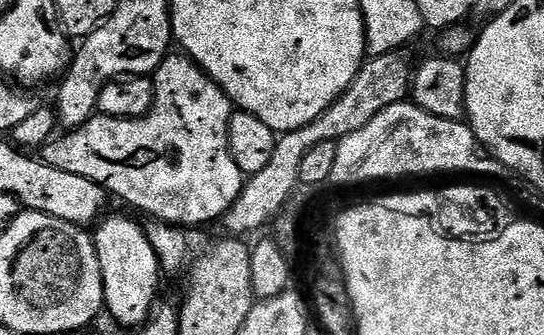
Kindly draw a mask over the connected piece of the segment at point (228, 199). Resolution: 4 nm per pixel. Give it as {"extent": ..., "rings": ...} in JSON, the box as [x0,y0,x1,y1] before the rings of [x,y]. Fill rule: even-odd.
{"extent":[39,56,246,227],"rings":[[[168,56],[156,69],[154,103],[145,117],[122,119],[93,115],[79,129],[67,132],[66,137],[49,140],[39,150],[39,160],[50,167],[58,167],[58,171],[82,175],[82,179],[98,183],[105,193],[113,198],[121,197],[130,208],[145,213],[145,218],[181,227],[208,227],[211,221],[219,222],[240,197],[246,180],[238,163],[234,163],[228,146],[228,128],[234,106],[222,87],[207,77],[191,57],[179,56]]]}

